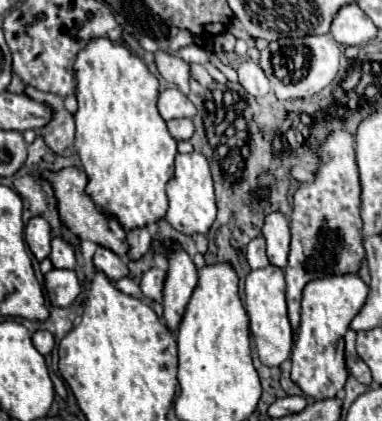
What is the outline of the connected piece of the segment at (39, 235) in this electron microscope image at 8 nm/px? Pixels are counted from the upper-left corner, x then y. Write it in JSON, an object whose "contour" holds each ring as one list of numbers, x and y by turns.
{"contour":[[32,217,24,229,24,239,34,253,38,261,44,261,50,255,50,241,52,241,52,231,48,221,42,217]]}

